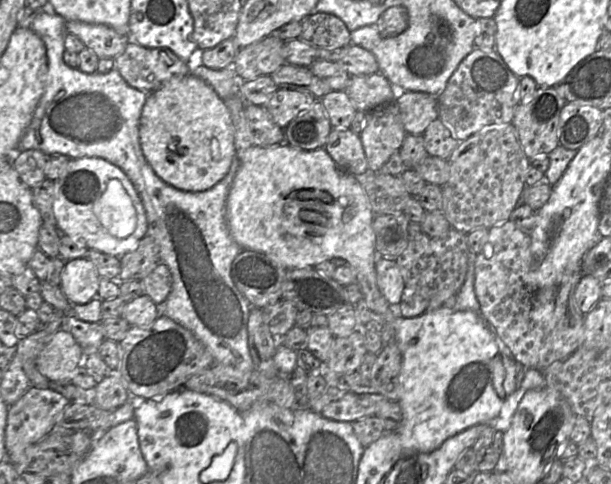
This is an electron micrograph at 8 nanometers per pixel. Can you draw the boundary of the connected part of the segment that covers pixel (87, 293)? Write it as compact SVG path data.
M82 257L65 262L59 287L73 305L86 304L98 296L100 279L96 266Z

